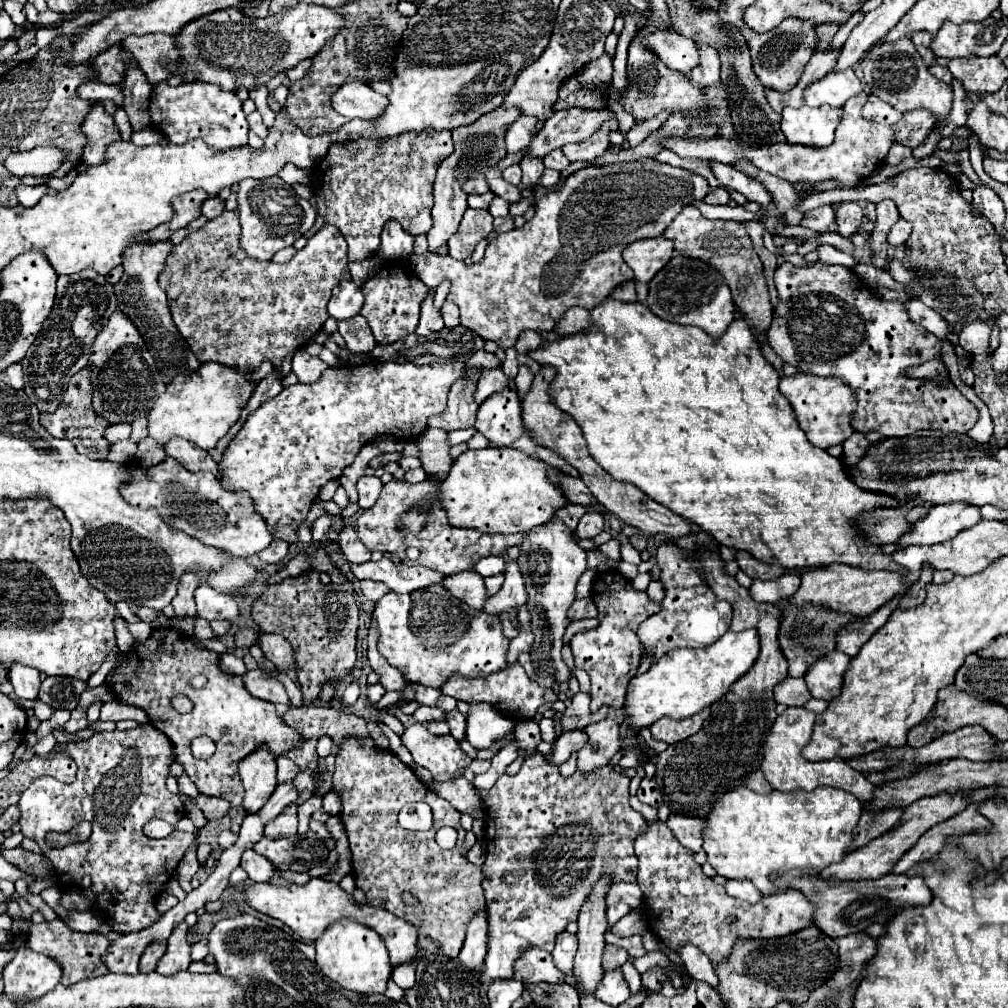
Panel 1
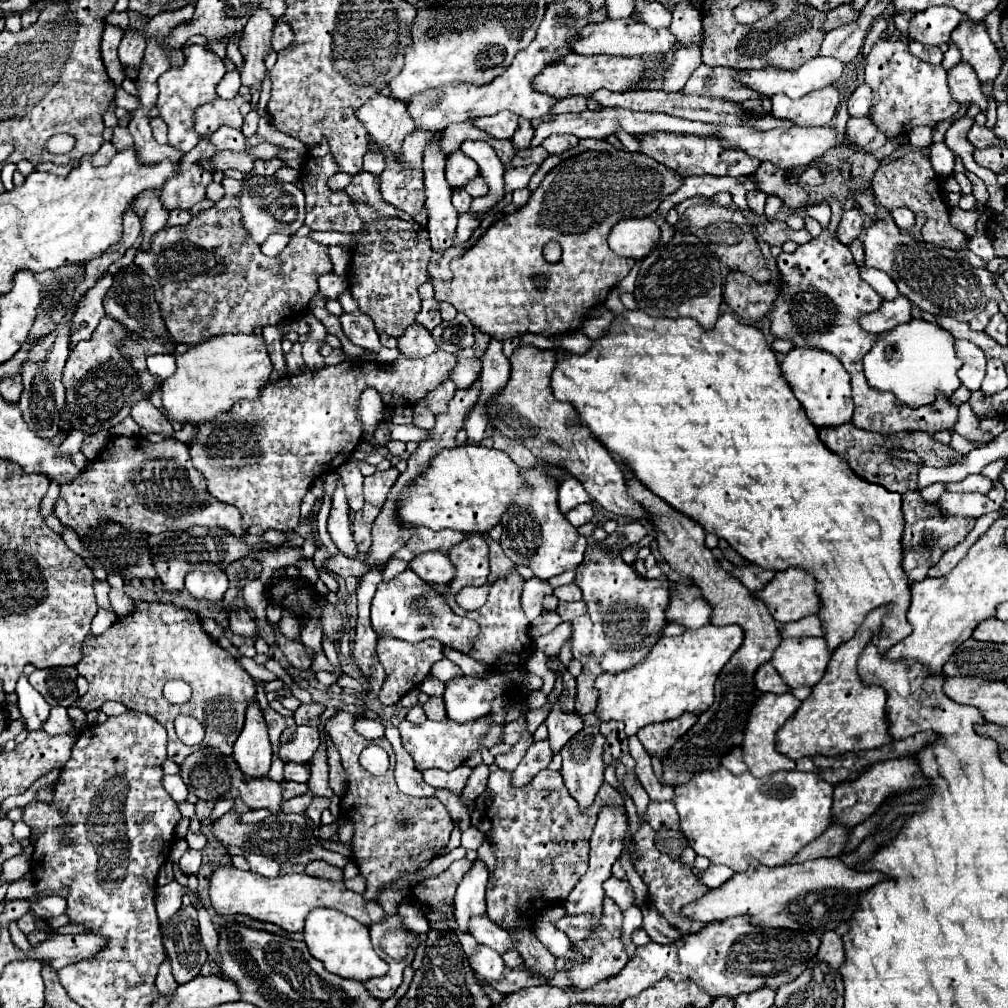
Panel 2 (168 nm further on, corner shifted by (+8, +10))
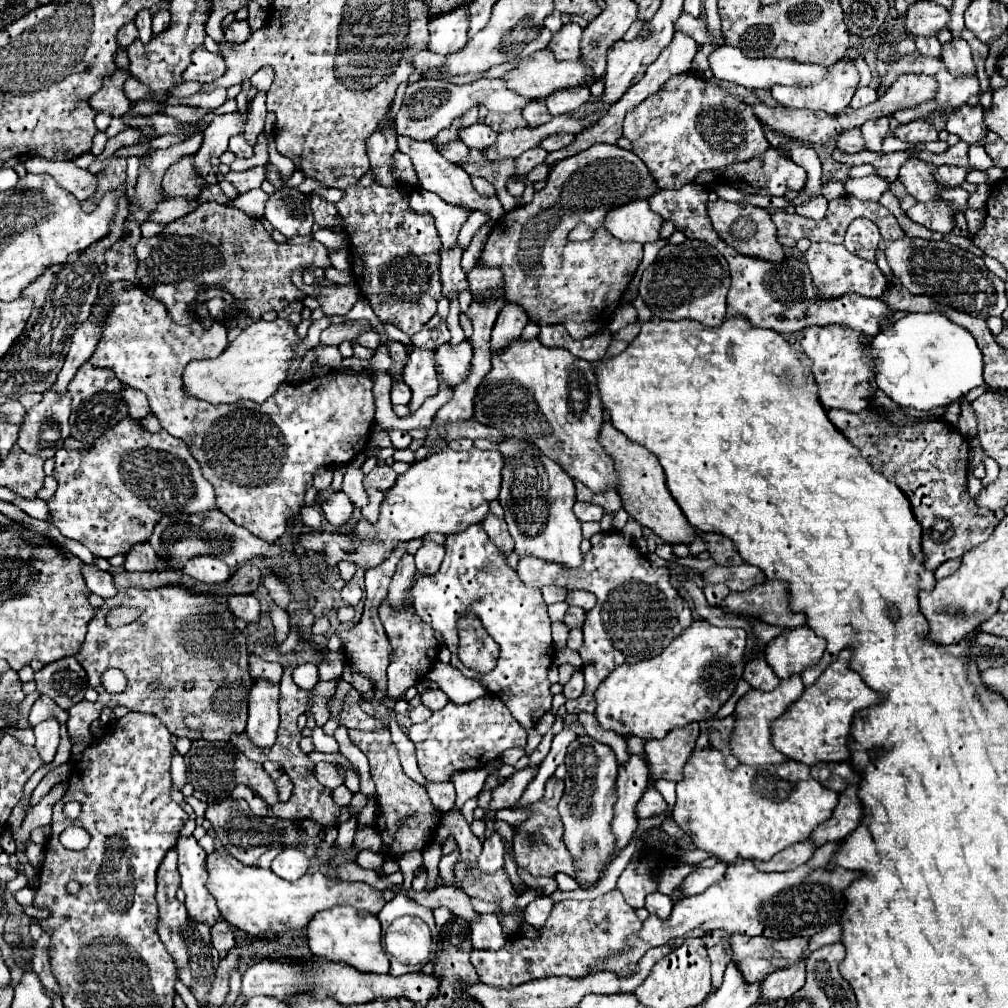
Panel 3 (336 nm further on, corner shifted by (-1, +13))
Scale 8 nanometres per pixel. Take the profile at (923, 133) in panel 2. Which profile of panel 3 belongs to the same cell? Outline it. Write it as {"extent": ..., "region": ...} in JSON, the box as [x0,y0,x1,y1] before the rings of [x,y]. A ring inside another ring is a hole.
{"extent":[896,121,938,143],"region":[[[912,121],[906,125],[900,125],[896,131],[896,137],[906,141],[906,143],[928,143],[928,141],[938,141],[938,131],[928,123],[928,121]]]}

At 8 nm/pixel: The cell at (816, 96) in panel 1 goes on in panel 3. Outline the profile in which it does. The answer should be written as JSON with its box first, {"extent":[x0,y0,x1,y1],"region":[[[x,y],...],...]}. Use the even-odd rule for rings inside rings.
{"extent":[708,45,828,89],"region":[[[728,45],[718,47],[708,59],[710,59],[710,67],[712,67],[712,73],[716,79],[732,81],[732,83],[748,87],[748,89],[772,89],[774,85],[814,85],[814,83],[822,81],[828,73],[828,67],[804,65],[804,63],[790,61],[790,59],[772,59],[772,57],[748,59],[738,49],[728,47]]]}

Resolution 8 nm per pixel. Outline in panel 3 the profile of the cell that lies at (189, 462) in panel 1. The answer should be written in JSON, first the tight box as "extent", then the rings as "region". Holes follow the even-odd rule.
{"extent":[124,387,152,419],"region":[[[126,387],[124,389],[124,401],[128,403],[128,411],[130,411],[132,419],[144,419],[152,413],[150,405],[148,405],[148,397],[142,391]]]}

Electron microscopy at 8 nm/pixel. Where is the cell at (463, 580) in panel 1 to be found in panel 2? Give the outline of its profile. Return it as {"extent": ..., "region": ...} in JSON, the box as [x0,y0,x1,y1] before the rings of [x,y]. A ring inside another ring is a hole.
{"extent":[409,552,455,586],"region":[[[423,552],[421,556],[415,556],[409,562],[409,568],[417,576],[421,576],[421,580],[425,580],[427,584],[433,584],[433,586],[449,584],[455,574],[453,564],[441,552]]]}

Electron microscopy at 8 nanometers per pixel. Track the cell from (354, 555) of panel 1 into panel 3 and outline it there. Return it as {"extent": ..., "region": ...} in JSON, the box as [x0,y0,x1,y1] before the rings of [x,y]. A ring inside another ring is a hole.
{"extent":[322,493,354,529],"region":[[[336,493],[334,497],[330,497],[328,501],[322,503],[322,511],[324,511],[324,519],[334,527],[334,529],[344,529],[344,525],[348,523],[354,505],[352,501],[344,495],[344,493]]]}

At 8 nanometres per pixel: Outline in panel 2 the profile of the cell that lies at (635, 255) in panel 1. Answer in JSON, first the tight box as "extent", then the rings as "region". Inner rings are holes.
{"extent":[609,216,661,260],"region":[[[653,216],[647,218],[625,218],[613,226],[609,232],[609,248],[621,256],[641,260],[653,248],[657,248],[661,230]]]}

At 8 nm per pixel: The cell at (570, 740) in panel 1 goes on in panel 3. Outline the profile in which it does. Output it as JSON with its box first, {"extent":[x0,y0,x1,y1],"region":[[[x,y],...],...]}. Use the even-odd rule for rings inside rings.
{"extent":[490,765,538,817],"region":[[[538,765],[534,767],[524,767],[520,771],[516,771],[512,777],[508,777],[502,785],[498,785],[494,791],[492,791],[492,803],[490,803],[490,815],[494,817],[494,813],[498,809],[504,809],[504,807],[514,807],[522,793],[526,791],[528,783],[534,779],[534,775],[538,773]]]}

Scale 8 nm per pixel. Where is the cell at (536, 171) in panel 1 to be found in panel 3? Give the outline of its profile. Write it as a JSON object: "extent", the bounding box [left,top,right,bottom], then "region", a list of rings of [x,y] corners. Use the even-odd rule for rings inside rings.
{"extent":[522,101,552,127],"region":[[[534,101],[534,105],[528,105],[524,111],[522,111],[528,127],[538,127],[538,125],[544,125],[552,119],[552,115],[548,113],[544,101]]]}

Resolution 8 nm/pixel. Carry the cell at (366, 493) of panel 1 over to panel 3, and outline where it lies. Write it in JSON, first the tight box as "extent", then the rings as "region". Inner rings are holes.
{"extent":[342,463,368,509],"region":[[[354,463],[348,465],[346,469],[346,475],[344,475],[344,485],[342,485],[342,491],[350,497],[350,501],[362,509],[366,503],[368,503],[368,495],[362,487],[362,479],[364,479],[364,473],[360,467],[356,467]]]}

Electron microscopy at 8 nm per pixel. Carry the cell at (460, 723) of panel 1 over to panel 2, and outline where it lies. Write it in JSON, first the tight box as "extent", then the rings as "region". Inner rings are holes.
{"extent":[425,698,447,720],"region":[[[429,698],[425,704],[425,714],[429,720],[445,720],[447,714],[445,714],[445,704],[443,704],[443,698]]]}

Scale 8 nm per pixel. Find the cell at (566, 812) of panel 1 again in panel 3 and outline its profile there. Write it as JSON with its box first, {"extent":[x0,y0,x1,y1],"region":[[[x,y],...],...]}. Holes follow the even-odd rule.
{"extent":[512,777,576,877],"region":[[[550,777],[546,781],[542,801],[530,803],[526,807],[512,807],[528,815],[528,819],[522,825],[514,827],[512,849],[516,855],[518,867],[528,871],[534,877],[554,877],[556,873],[566,873],[570,877],[576,877],[576,861],[562,841],[564,831],[562,831],[562,821],[558,815],[558,801],[562,799],[562,795],[564,795],[564,781],[558,777]]]}

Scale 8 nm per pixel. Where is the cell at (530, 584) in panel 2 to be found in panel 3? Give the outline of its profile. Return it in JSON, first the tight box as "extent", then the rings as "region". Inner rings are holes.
{"extent":[516,533,692,713],"region":[[[608,533],[598,545],[592,545],[592,549],[584,555],[584,565],[578,567],[578,569],[562,569],[562,565],[538,561],[536,557],[526,557],[526,559],[520,559],[516,571],[518,571],[518,577],[528,587],[534,587],[534,589],[542,589],[546,585],[559,585],[568,591],[586,589],[586,591],[590,591],[598,597],[596,606],[586,612],[586,618],[582,625],[584,645],[578,649],[580,657],[584,659],[582,673],[586,677],[586,687],[584,687],[584,693],[576,701],[566,701],[566,711],[568,713],[578,713],[580,709],[588,711],[588,713],[594,713],[594,709],[596,709],[594,691],[618,665],[638,663],[638,661],[652,659],[652,657],[660,655],[670,645],[670,641],[676,639],[692,623],[688,603],[670,585],[668,567],[652,567],[650,561],[646,557],[642,557],[640,551],[634,545],[626,543],[620,533]]]}

